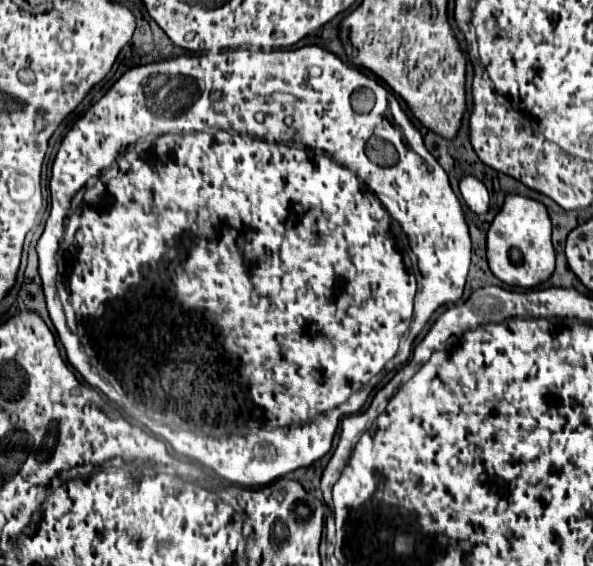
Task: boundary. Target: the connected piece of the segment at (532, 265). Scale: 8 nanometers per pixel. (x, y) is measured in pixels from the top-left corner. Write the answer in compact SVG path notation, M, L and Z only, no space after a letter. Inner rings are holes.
M509 195L487 233L487 263L491 273L511 287L531 289L545 283L555 271L551 245L551 221L543 203L521 195Z

